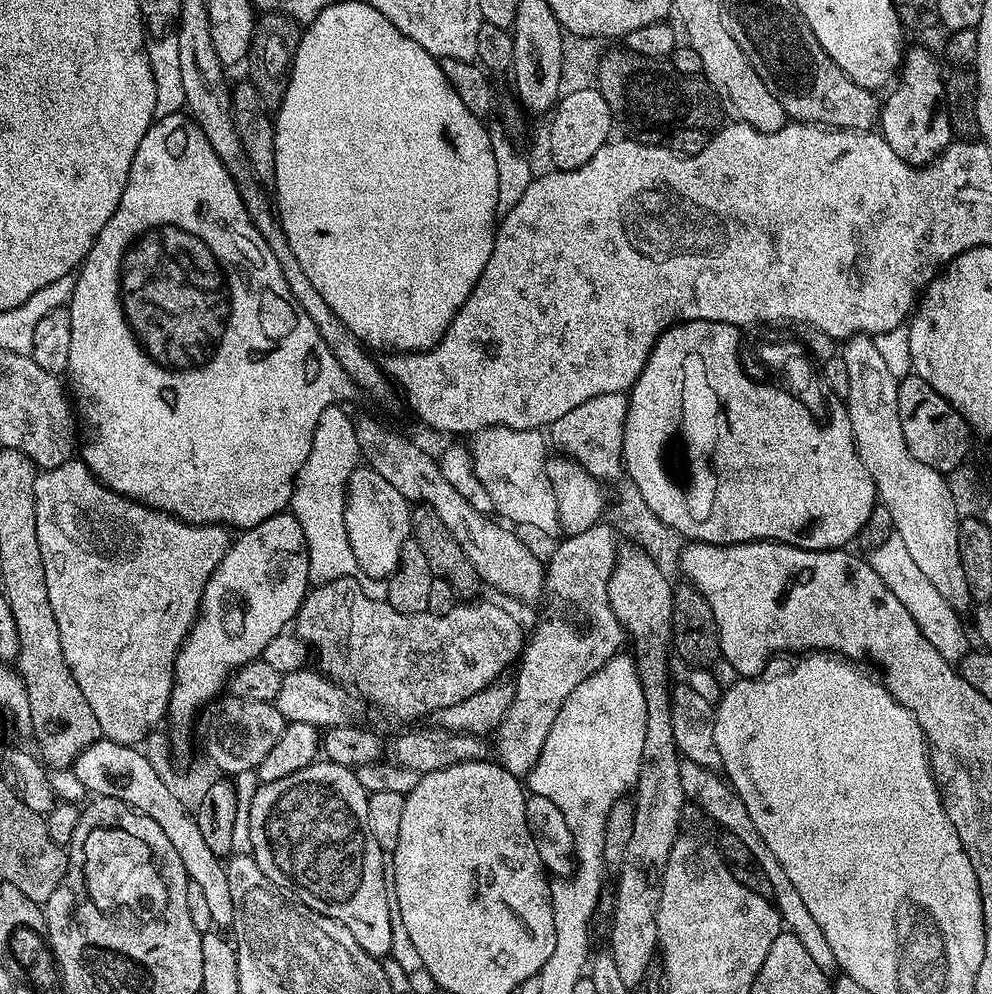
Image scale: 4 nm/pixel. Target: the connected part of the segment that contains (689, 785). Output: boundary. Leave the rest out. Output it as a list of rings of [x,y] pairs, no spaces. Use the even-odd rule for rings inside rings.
[[[681,759],[678,774],[682,777],[682,790],[684,791],[685,801],[689,805],[701,808],[710,819],[716,821],[717,825],[725,833],[736,836],[738,842],[744,843],[746,850],[750,850],[750,854],[754,854],[754,858],[758,858],[762,870],[766,873],[766,878],[770,878],[771,899],[780,912],[781,921],[786,925],[787,931],[794,933],[798,938],[798,942],[802,942],[803,948],[810,954],[810,958],[814,958],[814,962],[818,962],[818,970],[829,974],[835,973],[837,966],[834,950],[830,950],[830,942],[826,942],[826,934],[822,934],[822,929],[818,927],[818,922],[814,922],[814,917],[811,916],[810,910],[806,910],[806,902],[802,902],[801,896],[798,895],[798,890],[794,890],[794,882],[790,882],[786,870],[782,870],[781,864],[778,863],[778,858],[774,858],[774,853],[770,850],[770,846],[766,846],[766,841],[762,839],[762,834],[758,834],[758,829],[754,827],[754,822],[750,822],[750,813],[747,812],[742,798],[738,798],[738,794],[732,789],[731,784],[719,771],[706,766],[698,766],[698,762],[686,759]]]

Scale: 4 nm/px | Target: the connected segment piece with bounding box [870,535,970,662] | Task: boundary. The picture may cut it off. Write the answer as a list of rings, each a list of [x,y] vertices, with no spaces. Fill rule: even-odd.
[[[896,535],[886,538],[886,542],[882,542],[882,546],[878,546],[878,550],[870,554],[870,563],[874,574],[878,574],[878,578],[882,578],[886,586],[890,586],[890,591],[898,597],[898,602],[906,606],[910,618],[918,622],[918,630],[926,634],[930,646],[934,646],[934,650],[938,650],[942,658],[959,662],[968,655],[970,651],[968,632],[960,621],[963,620],[961,615],[942,599],[942,594],[938,594],[937,588],[922,575],[922,570],[914,563],[914,558],[908,553],[907,547],[902,543],[902,538]]]

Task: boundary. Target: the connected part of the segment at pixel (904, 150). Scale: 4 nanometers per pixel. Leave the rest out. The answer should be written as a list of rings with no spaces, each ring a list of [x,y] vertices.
[[[912,48],[909,52],[907,49],[903,53],[902,71],[895,84],[896,89],[888,97],[883,97],[878,131],[890,150],[894,150],[894,154],[898,154],[898,158],[902,158],[907,164],[931,164],[954,140],[944,109],[942,71],[926,49]]]

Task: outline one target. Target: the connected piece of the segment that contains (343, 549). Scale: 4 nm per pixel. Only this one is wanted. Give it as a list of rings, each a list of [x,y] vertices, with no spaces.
[[[332,404],[322,410],[318,426],[314,426],[310,454],[306,454],[306,462],[292,487],[290,511],[294,518],[298,518],[298,526],[302,526],[308,551],[308,579],[316,586],[343,576],[361,575],[354,550],[350,550],[350,538],[346,538],[346,494],[350,474],[361,463],[362,457],[356,420],[342,409],[340,404]]]

